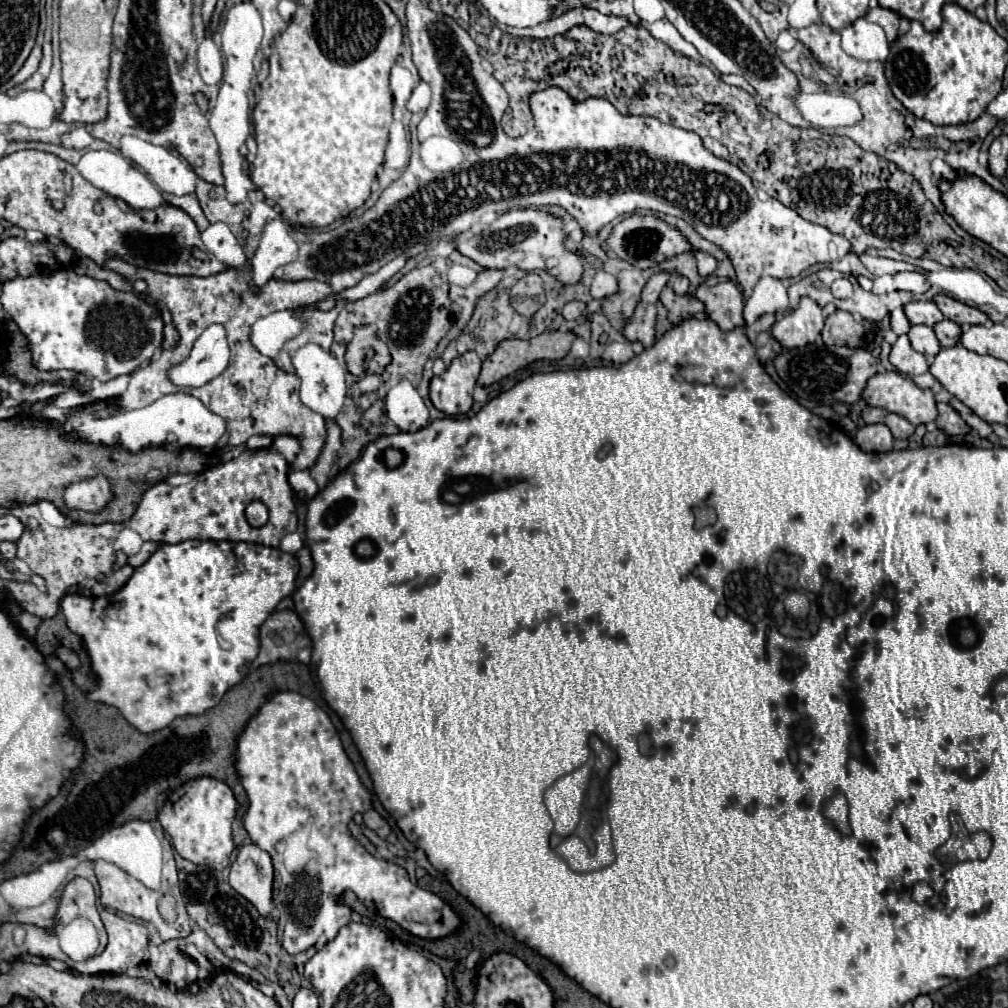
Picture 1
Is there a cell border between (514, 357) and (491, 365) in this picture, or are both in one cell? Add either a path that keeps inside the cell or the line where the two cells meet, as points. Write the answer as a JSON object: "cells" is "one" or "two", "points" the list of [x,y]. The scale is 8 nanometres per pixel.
{"cells":"one","points":[[507,363]]}

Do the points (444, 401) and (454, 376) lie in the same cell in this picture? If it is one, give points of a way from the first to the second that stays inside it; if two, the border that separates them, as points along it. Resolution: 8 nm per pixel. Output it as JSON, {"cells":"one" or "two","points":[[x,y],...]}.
{"cells":"one","points":[[447,389]]}

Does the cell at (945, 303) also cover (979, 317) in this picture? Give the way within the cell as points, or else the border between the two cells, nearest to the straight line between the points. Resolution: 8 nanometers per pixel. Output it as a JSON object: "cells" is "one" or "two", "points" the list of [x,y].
{"cells":"one","points":[[966,317]]}

